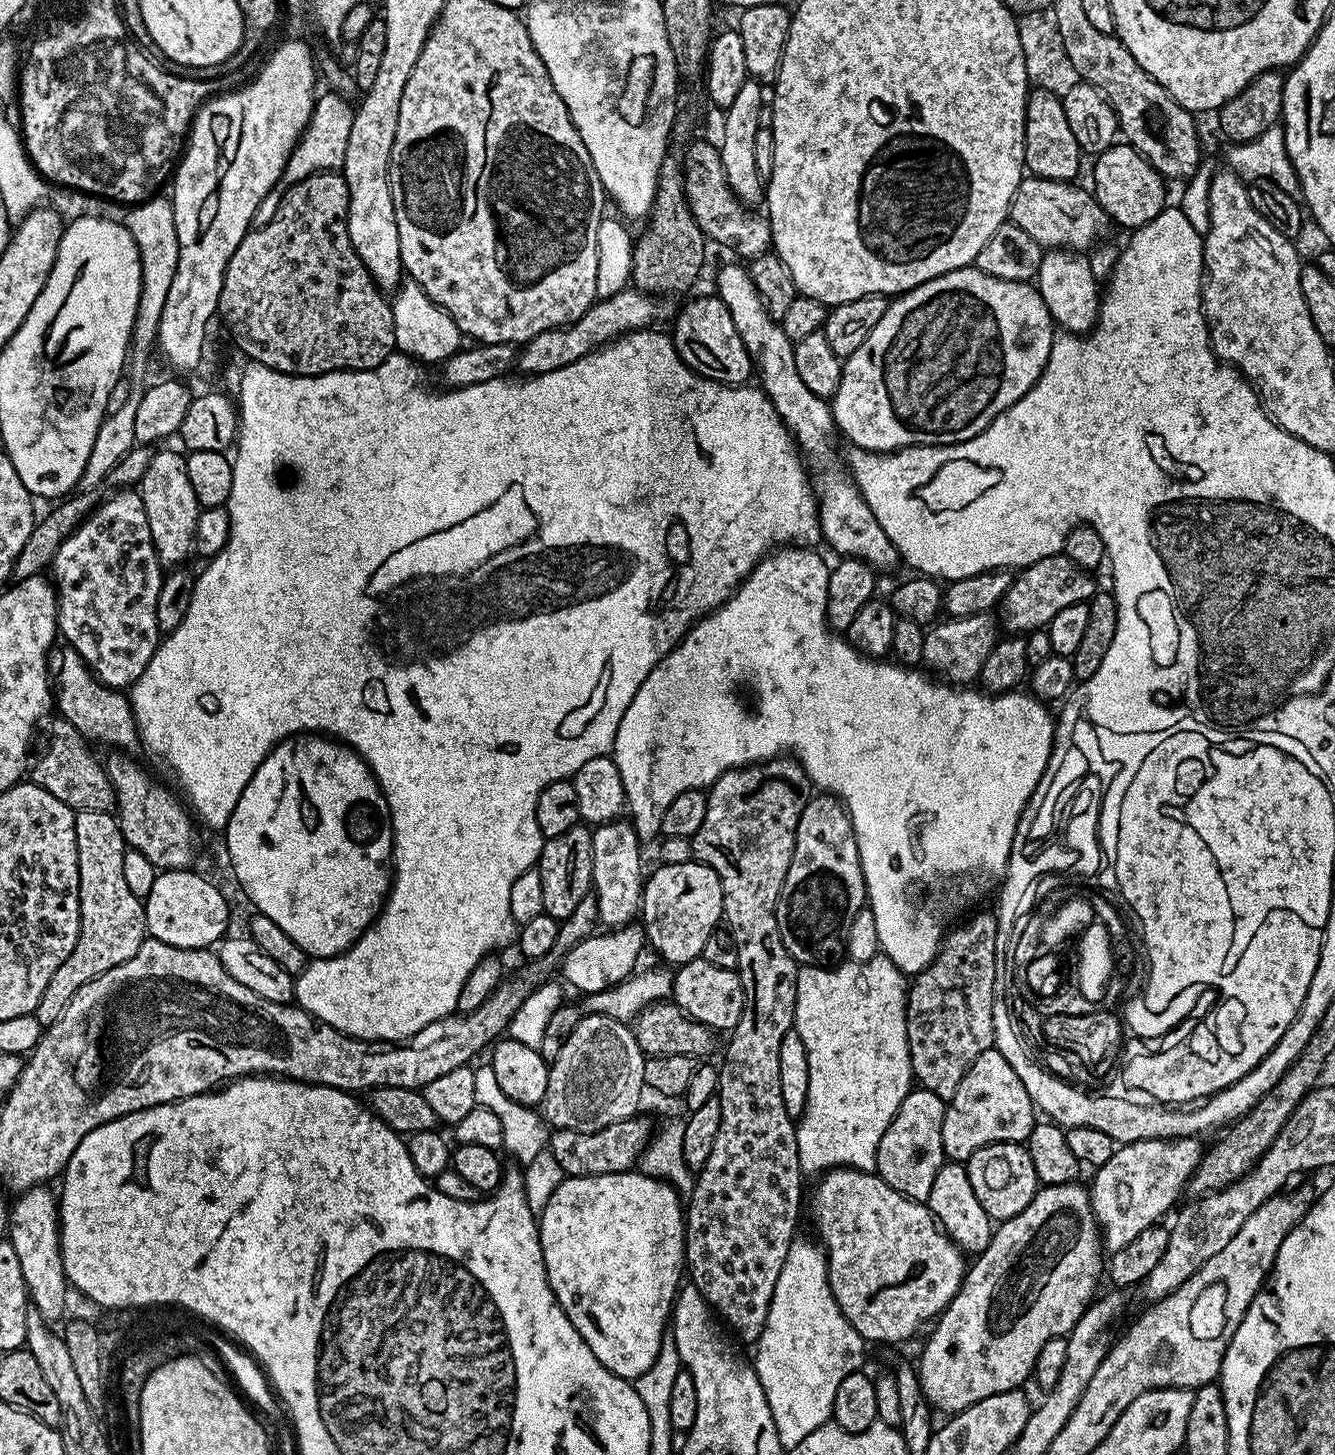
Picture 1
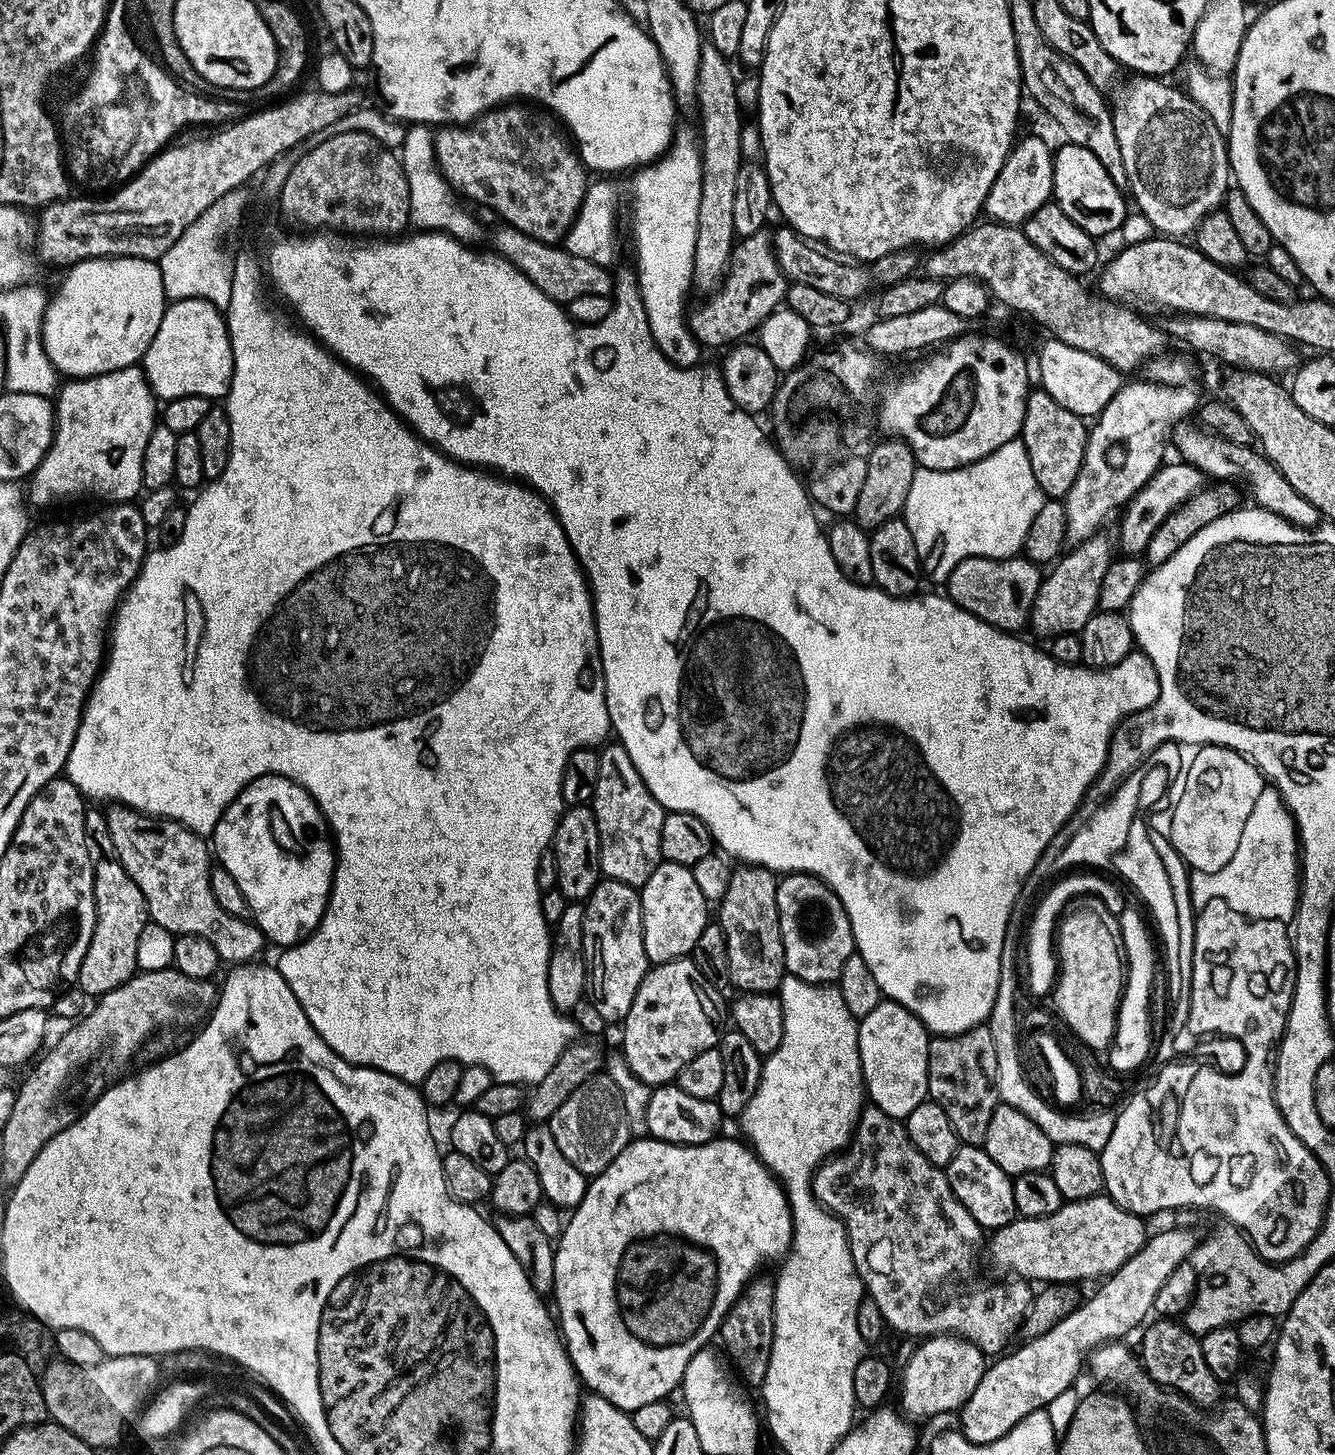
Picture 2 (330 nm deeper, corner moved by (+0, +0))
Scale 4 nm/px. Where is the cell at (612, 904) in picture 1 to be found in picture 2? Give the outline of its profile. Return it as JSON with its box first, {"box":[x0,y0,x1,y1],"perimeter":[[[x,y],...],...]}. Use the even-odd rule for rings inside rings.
{"box":[584,879,650,1022],"perimeter":[[[601,879],[596,885],[596,889],[589,894],[584,904],[584,961],[588,967],[588,986],[586,989],[587,1003],[592,1003],[592,1008],[604,1020],[616,1020],[622,1022],[626,1018],[626,1014],[630,1014],[630,1005],[634,1003],[634,994],[638,994],[638,986],[644,980],[645,974],[648,973],[650,961],[646,954],[646,946],[644,945],[644,927],[642,926],[642,906],[640,905],[640,893],[637,889],[631,888],[628,884],[623,884],[617,880]]]}

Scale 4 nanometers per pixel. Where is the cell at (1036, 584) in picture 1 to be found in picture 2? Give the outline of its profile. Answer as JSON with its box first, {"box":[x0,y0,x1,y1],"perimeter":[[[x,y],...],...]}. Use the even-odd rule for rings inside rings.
{"box":[1118,462,1205,557],"perimeter":[[[1165,462],[1160,465],[1160,469],[1148,479],[1148,485],[1142,490],[1138,490],[1135,496],[1124,505],[1120,520],[1120,542],[1118,538],[1118,548],[1125,556],[1139,557],[1146,550],[1154,530],[1162,526],[1162,522],[1178,506],[1182,506],[1187,500],[1200,491],[1205,483],[1204,473],[1185,462],[1171,464]],[[1121,548],[1121,549],[1120,549]]]}

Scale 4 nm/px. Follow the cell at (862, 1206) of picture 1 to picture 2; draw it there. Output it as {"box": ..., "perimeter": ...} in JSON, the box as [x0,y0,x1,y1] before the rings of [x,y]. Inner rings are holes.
{"box":[986,1194,1149,1284],"perimeter":[[[1107,1194],[1070,1200],[1061,1203],[1058,1210],[1049,1216],[1030,1216],[1011,1220],[1006,1226],[995,1229],[991,1233],[992,1241],[987,1241],[986,1252],[996,1268],[1001,1268],[1004,1274],[1011,1274],[1025,1282],[1051,1282],[1053,1284],[1072,1284],[1076,1280],[1096,1280],[1113,1276],[1118,1269],[1138,1250],[1142,1250],[1148,1239],[1149,1229],[1144,1229],[1145,1221],[1133,1212],[1126,1211],[1113,1202]]]}

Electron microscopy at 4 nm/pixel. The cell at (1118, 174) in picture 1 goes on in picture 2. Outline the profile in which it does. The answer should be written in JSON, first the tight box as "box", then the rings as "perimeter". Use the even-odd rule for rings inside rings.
{"box":[1052,142,1128,238],"perimeter":[[[1067,142],[1061,143],[1061,148],[1055,149],[1052,161],[1054,162],[1054,182],[1052,183],[1052,195],[1054,203],[1058,205],[1086,234],[1093,238],[1108,236],[1111,232],[1116,232],[1124,224],[1124,215],[1128,208],[1124,205],[1125,193],[1106,174],[1106,169],[1102,167],[1102,162],[1077,144]]]}

